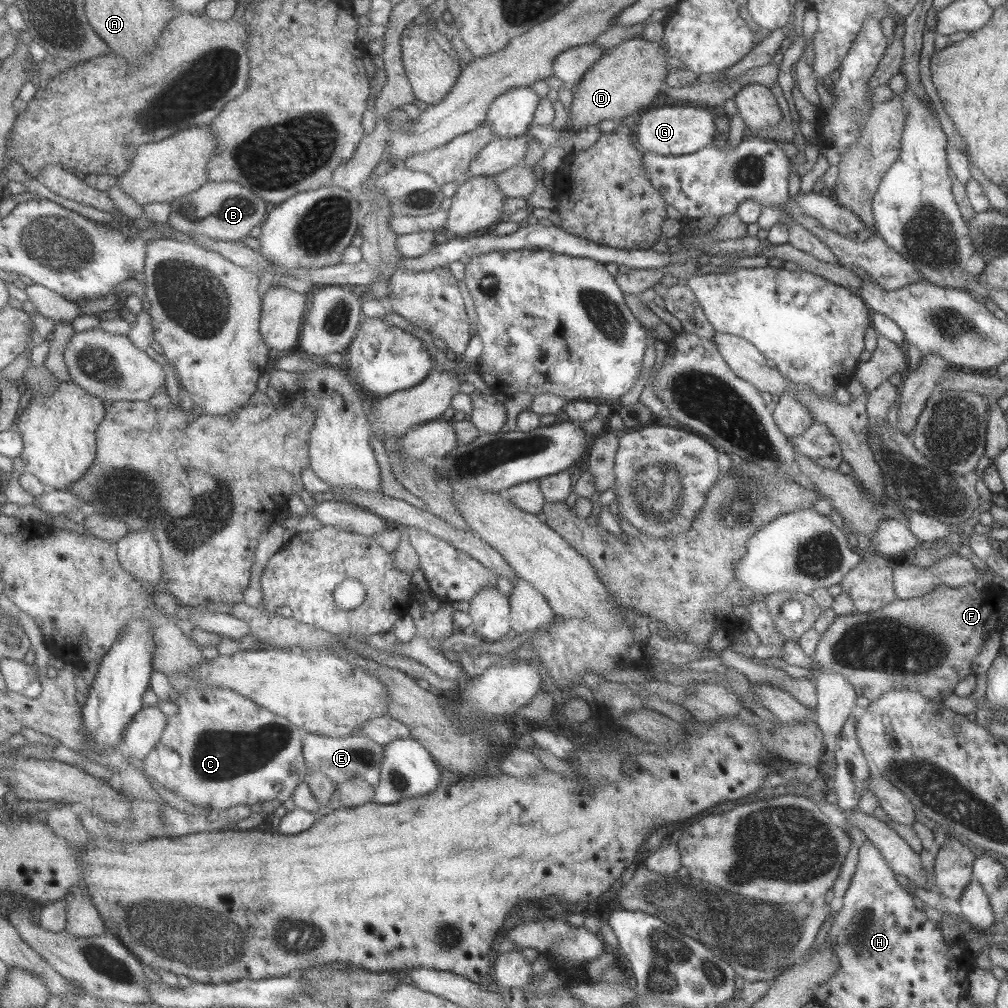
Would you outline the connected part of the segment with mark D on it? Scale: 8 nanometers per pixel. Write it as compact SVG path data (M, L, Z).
M640 36L623 40L609 48L587 69L577 84L573 100L569 105L567 131L577 134L587 125L595 125L600 120L620 121L626 115L636 115L640 108L647 106L661 92L668 68L672 65L661 41L645 42Z

